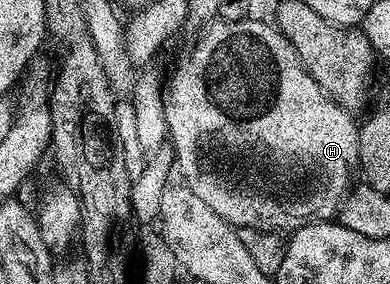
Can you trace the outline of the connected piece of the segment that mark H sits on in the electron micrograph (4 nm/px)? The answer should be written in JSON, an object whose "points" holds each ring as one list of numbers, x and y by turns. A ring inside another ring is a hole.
{"points":[[216,19,199,34,196,46,189,57,184,57,176,65,176,73,166,77,166,88,163,90,165,121,168,124,170,144,175,152,175,164,182,181,194,191,203,203,212,211,216,211,222,219,235,227,243,229,258,229,261,231,295,231,313,221,327,221,337,216,338,210,344,204,350,193,348,184,352,181,355,169,359,166,358,129,359,122,349,110,343,109,335,99,325,93,323,87,308,74,294,47,285,39,279,29,264,21,228,21],[215,63,220,69,220,105,208,105,208,93,204,93,204,69]]}

